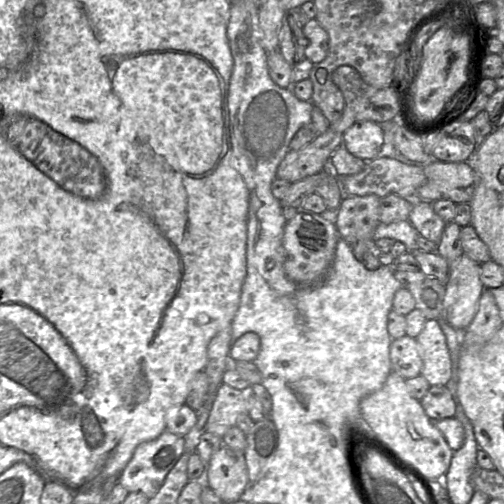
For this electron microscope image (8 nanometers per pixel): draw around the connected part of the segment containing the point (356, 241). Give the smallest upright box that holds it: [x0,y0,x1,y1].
[333,194,380,261]

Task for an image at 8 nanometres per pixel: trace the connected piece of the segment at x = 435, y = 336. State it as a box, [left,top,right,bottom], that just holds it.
[415,320,452,386]

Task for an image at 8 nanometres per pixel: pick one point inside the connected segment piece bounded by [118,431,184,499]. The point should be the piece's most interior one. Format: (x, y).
(151, 460)

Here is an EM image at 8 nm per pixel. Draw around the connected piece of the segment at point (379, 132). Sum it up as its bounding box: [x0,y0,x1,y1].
[342,121,384,162]

